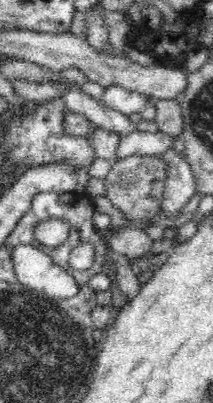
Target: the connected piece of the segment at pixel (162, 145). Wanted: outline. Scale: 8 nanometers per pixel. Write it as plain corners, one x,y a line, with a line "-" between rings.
134,130
128,134
121,135
116,160
131,157
134,155
142,156
161,156
173,148
173,137
160,130
155,132
143,132

